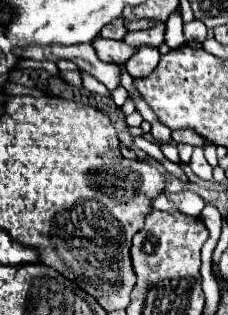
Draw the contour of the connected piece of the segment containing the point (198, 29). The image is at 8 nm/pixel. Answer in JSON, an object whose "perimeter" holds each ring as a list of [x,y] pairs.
{"perimeter":[[[194,20],[190,24],[184,24],[184,36],[186,40],[194,40],[194,42],[204,42],[206,40],[206,26],[200,20]]]}

